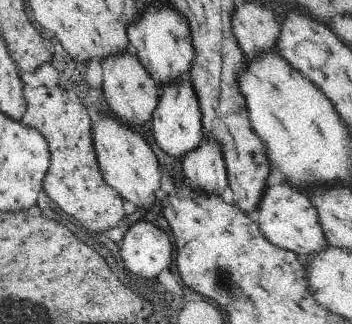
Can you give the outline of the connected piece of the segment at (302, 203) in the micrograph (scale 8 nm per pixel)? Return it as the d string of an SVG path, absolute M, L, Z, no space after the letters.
M281 181L272 186L265 184L255 209L257 210L256 225L272 245L307 257L327 245L315 208L303 192L289 183Z

